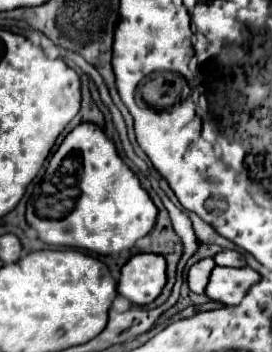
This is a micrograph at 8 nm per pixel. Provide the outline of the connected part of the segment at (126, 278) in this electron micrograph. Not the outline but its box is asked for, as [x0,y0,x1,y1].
[118,253,166,305]

